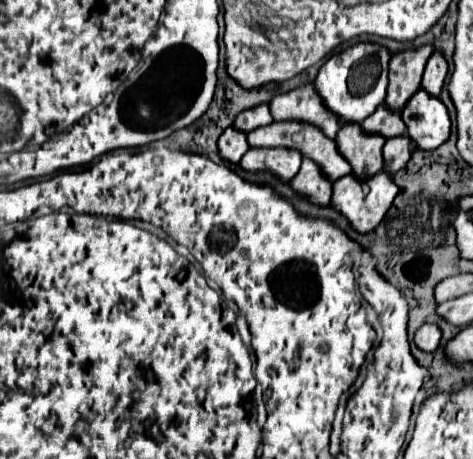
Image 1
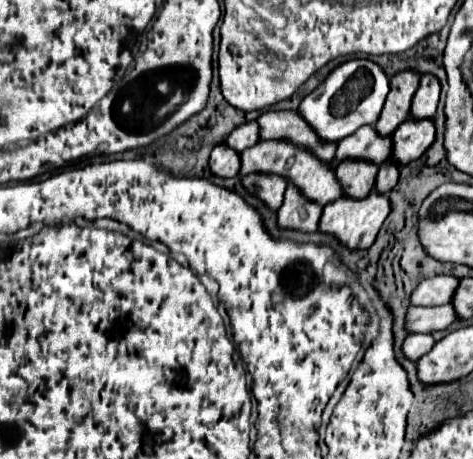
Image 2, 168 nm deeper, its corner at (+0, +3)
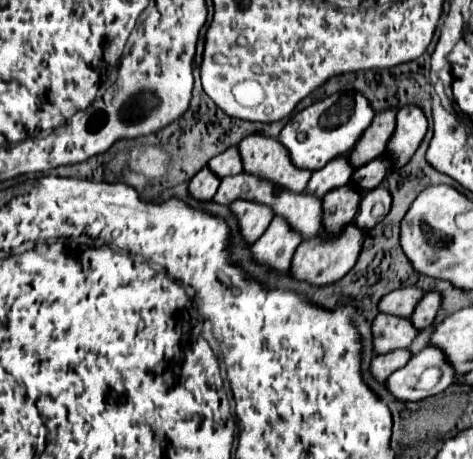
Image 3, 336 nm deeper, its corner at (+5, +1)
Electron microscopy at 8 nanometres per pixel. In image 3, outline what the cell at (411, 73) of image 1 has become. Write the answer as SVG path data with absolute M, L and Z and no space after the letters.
M382 110L374 116L372 124L350 154L352 166L364 166L384 152L384 146L388 146L388 138L392 138L392 130L396 128L396 112L398 110Z

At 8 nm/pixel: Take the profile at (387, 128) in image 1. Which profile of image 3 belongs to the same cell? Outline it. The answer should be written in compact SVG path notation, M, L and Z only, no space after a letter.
M344 154L344 158L332 158L332 162L328 162L328 166L324 166L312 174L304 192L316 194L322 198L326 194L326 190L334 190L336 186L348 184L354 170L356 168L350 164L348 154Z

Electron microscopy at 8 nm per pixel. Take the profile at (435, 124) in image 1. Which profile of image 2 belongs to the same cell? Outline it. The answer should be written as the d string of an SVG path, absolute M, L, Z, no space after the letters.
M405 120L397 132L393 132L393 146L389 160L397 166L409 164L423 156L423 152L435 140L435 126L431 120Z

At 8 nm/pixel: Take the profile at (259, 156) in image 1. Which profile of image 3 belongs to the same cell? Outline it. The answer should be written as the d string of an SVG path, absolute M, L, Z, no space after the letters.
M240 198L232 202L230 208L238 216L238 224L246 242L256 242L274 218L272 210L268 210L268 206L260 206L260 202L246 202Z

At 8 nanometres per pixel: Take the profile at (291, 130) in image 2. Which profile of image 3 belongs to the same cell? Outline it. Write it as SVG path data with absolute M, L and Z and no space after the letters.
M250 134L244 138L244 142L240 142L238 148L246 172L270 178L288 190L304 190L312 176L312 170L300 170L298 166L292 166L292 160L288 160L288 150L284 150L276 138L266 134Z

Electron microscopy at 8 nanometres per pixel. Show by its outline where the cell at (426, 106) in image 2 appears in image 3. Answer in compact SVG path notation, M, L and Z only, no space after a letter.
M404 106L398 110L396 130L386 148L386 152L392 156L394 170L410 160L410 156L420 146L426 130L428 130L428 122L418 106Z

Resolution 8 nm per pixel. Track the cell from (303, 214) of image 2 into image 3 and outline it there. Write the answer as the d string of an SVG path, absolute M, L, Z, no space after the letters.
M274 218L268 230L254 242L252 254L258 262L274 266L278 272L284 272L290 268L292 254L296 252L296 246L300 242L300 234L296 234L292 226L288 226L282 218Z

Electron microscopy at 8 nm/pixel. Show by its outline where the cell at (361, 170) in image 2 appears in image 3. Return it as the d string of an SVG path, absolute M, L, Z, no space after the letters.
M350 184L334 188L322 198L322 206L324 206L322 228L326 232L336 234L340 226L346 226L356 218L360 206L360 192Z

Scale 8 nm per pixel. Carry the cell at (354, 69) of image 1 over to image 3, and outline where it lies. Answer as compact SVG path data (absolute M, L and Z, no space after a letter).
M334 92L290 118L278 140L288 148L294 166L320 170L328 160L352 150L372 120L372 104L362 92Z

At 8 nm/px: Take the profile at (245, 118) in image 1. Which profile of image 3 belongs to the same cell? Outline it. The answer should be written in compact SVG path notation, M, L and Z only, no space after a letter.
M230 146L230 148L224 150L222 154L214 156L214 158L208 162L208 166L210 166L212 170L216 170L216 174L218 174L220 178L224 178L224 176L228 176L228 174L240 172L240 170L242 170L242 156L240 156L238 146Z

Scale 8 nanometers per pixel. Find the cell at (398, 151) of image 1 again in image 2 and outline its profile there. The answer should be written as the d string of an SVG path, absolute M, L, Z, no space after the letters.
M385 160L379 166L379 174L377 174L377 182L375 182L375 190L379 194L387 194L397 186L397 178L399 178L399 166L397 164L389 164L389 160Z

